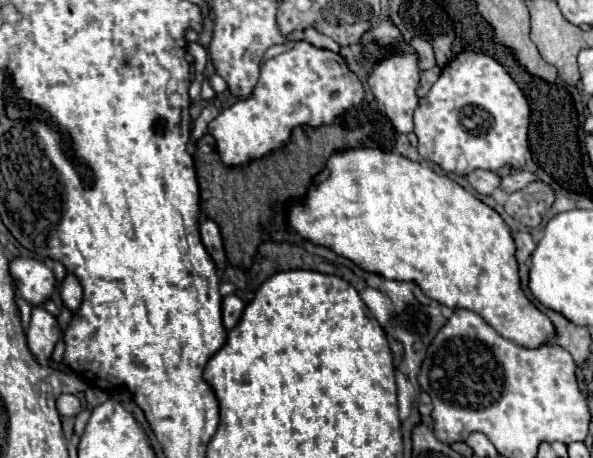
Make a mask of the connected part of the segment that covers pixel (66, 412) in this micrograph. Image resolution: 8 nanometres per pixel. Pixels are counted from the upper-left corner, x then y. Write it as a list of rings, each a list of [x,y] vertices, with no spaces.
[[[60,395],[56,399],[56,409],[60,411],[60,415],[64,417],[76,417],[80,413],[80,401],[76,395]]]

